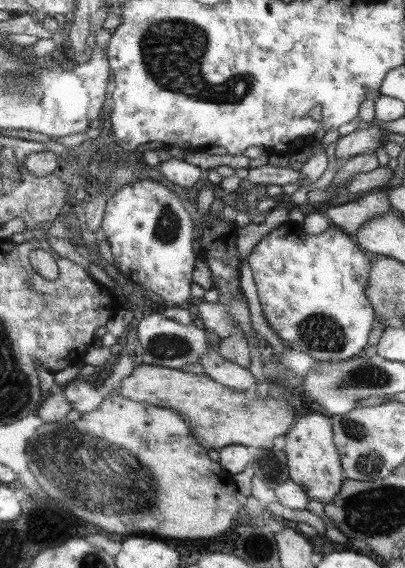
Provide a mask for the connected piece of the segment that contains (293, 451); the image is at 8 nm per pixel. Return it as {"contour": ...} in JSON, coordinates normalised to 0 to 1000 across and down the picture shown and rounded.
{"contour":[[[753,727],[733,734],[726,750],[706,761],[699,789],[711,842],[743,856],[763,879],[800,887],[812,886],[844,856],[844,820],[837,820],[837,799],[827,796],[825,775],[817,775],[817,748],[812,734],[802,736],[793,727]]]}

